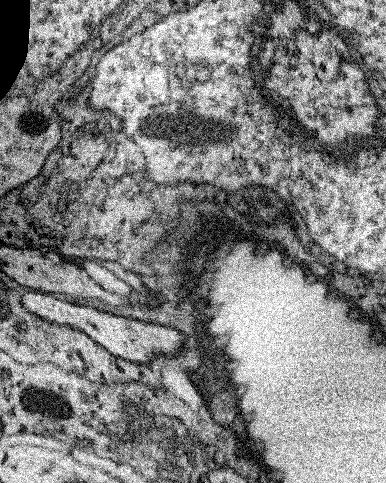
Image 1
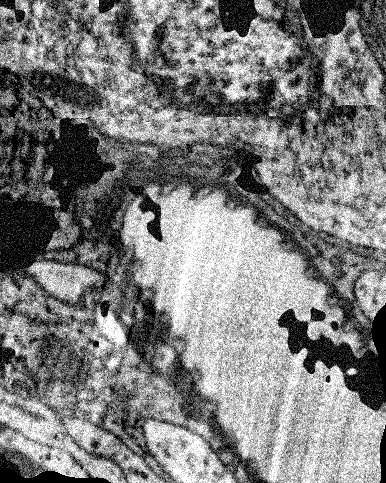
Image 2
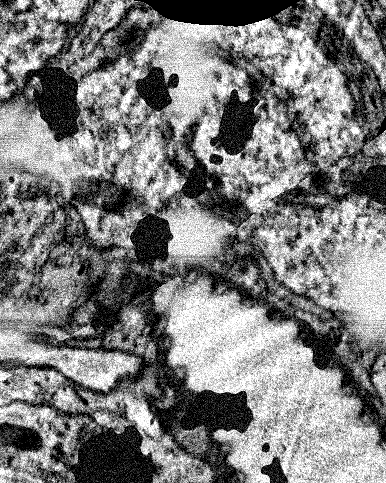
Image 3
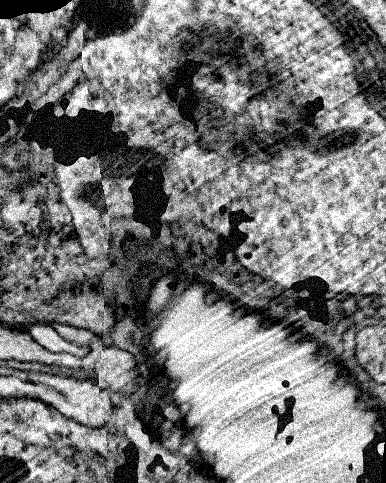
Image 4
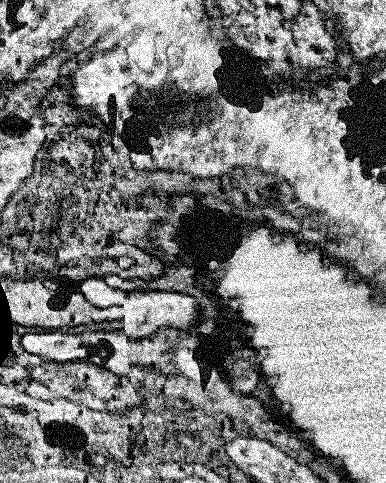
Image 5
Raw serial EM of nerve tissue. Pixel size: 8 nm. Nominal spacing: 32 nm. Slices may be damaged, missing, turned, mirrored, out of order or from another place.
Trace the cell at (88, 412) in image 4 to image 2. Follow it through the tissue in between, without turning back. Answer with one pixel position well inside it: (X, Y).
(69, 283)

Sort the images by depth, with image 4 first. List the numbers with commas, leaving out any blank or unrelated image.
4, 5, 1, 3, 2

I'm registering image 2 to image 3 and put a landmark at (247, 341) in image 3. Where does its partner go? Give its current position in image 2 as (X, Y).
(225, 244)

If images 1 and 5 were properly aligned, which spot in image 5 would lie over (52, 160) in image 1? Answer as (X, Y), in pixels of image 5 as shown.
(43, 159)

